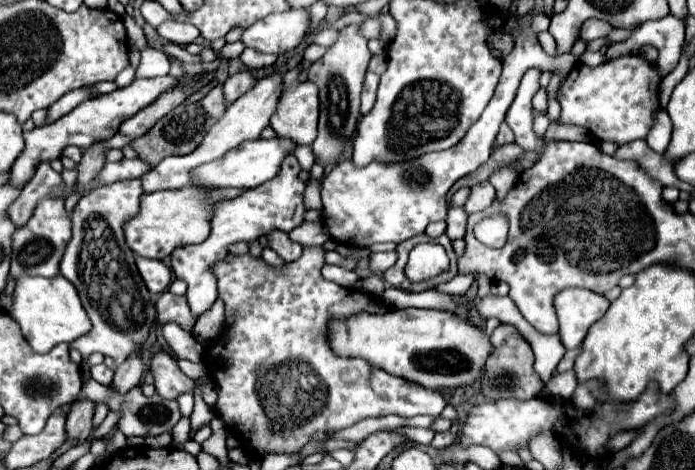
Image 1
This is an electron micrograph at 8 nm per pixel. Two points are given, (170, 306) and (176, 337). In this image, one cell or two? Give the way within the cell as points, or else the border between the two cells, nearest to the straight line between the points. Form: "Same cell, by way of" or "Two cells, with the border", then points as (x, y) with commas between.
Two cells, with the border (162, 324), (168, 322), (175, 322), (178, 323), (183, 329), (185, 329), (185, 331), (192, 332)

